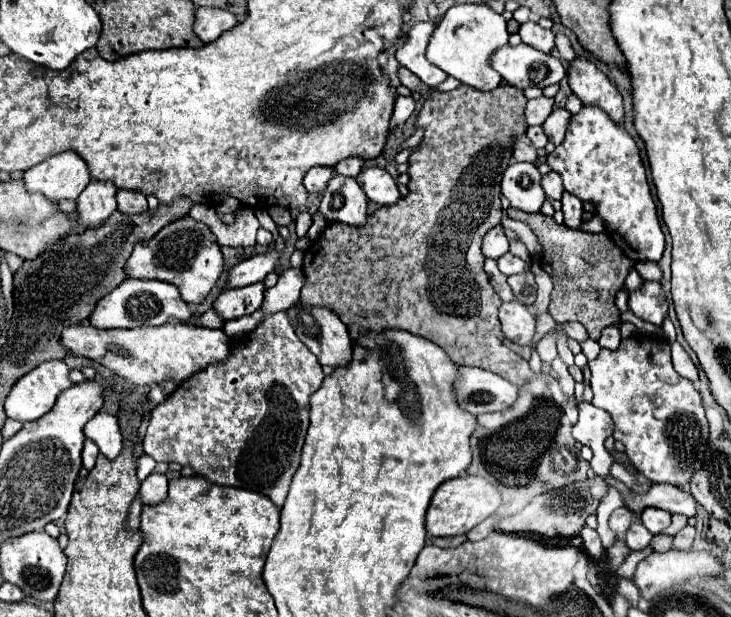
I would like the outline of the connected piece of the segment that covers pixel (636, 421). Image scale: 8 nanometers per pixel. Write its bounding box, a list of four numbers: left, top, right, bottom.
[588,334,708,486]

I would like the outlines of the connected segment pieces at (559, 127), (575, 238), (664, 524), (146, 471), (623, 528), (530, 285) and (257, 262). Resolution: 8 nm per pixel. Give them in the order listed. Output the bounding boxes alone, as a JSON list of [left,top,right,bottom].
[[544,108,572,146],[506,208,632,340],[642,508,672,534],[136,454,156,482],[610,508,634,536],[508,270,536,306],[228,236,284,288]]

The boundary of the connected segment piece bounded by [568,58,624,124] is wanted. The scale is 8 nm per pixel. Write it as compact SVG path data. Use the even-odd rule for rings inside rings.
M576 58L568 70L568 82L582 104L602 108L616 124L624 122L624 104L620 92L590 60Z

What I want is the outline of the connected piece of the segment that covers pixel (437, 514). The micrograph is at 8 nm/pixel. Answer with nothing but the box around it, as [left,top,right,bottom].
[426,476,500,536]

